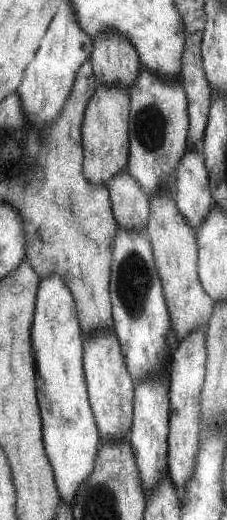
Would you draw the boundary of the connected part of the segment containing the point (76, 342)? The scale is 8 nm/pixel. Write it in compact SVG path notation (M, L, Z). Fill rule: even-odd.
M59 274L39 281L31 340L36 362L36 391L42 418L45 452L53 467L60 502L73 504L75 490L93 472L102 438L93 416L83 368L83 337L73 296Z

